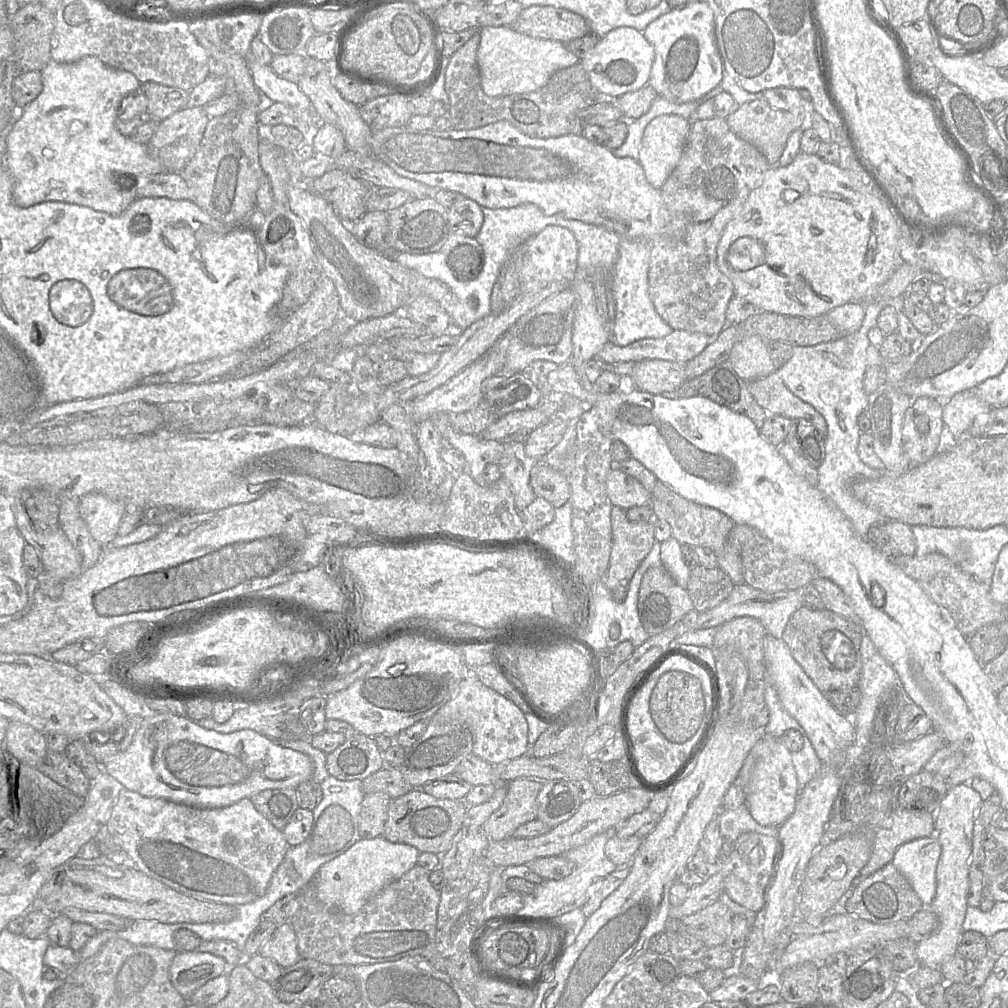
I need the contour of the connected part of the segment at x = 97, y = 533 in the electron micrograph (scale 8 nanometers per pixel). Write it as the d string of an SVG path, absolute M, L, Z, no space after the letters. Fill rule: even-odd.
M88 493L80 497L79 511L92 537L105 547L118 536L127 506L100 493Z

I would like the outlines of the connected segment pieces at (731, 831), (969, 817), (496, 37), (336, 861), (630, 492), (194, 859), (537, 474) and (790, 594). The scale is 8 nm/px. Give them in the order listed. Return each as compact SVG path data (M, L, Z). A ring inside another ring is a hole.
M746 801L734 811L725 811L716 817L724 840L736 841L745 832L777 836L779 826L762 826L751 816Z
M962 783L949 788L934 812L934 836L941 845L941 855L936 868L936 894L932 903L925 907L930 908L938 916L939 926L932 934L921 939L916 946L919 964L932 969L940 969L947 958L956 954L958 942L964 932L974 821L983 801L975 789Z
M511 26L478 27L478 32L477 63L481 87L490 97L534 92L544 86L554 73L580 61L565 44L532 38Z
M383 836L360 839L346 852L322 865L312 884L322 904L345 914L355 914L373 896L412 869L417 864L419 853L413 846L393 843Z
M611 468L607 475L606 491L611 504L624 510L650 503L650 492L637 479L617 468Z
M122 789L113 808L111 817L107 822L107 827L108 833L112 837L114 843L120 847L126 857L132 862L133 866L140 872L178 892L196 899L232 906L250 903L262 897L267 890L274 872L283 861L289 847L291 847L284 838L282 830L275 828L260 812L258 812L249 798L241 799L223 808L199 808L174 803L160 798L145 797L136 792Z
M536 461L530 472L530 486L536 497L547 500L554 508L570 499L568 478L549 465Z
M744 583L736 584L724 601L716 607L699 614L694 630L718 628L733 618L748 616L758 620L765 627L767 634L775 638L781 638L791 615L805 605L805 592L808 588L809 585L791 591L767 593Z

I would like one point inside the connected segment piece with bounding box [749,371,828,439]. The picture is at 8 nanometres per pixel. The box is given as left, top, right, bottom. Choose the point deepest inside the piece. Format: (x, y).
(770, 392)

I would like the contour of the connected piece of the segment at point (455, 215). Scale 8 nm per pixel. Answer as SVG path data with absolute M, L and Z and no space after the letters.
M464 198L448 211L450 232L475 238L483 225L482 207L475 201Z

